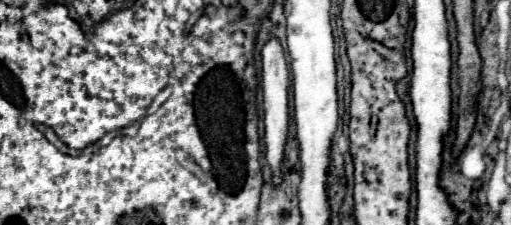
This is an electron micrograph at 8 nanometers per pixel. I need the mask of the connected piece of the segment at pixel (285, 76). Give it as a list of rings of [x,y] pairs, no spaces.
[[[270,37],[266,45],[262,47],[262,93],[264,93],[264,141],[266,141],[266,159],[274,173],[274,183],[280,183],[280,165],[284,159],[284,143],[288,133],[288,83],[290,83],[290,71],[286,65],[284,49],[280,45],[278,37]]]

